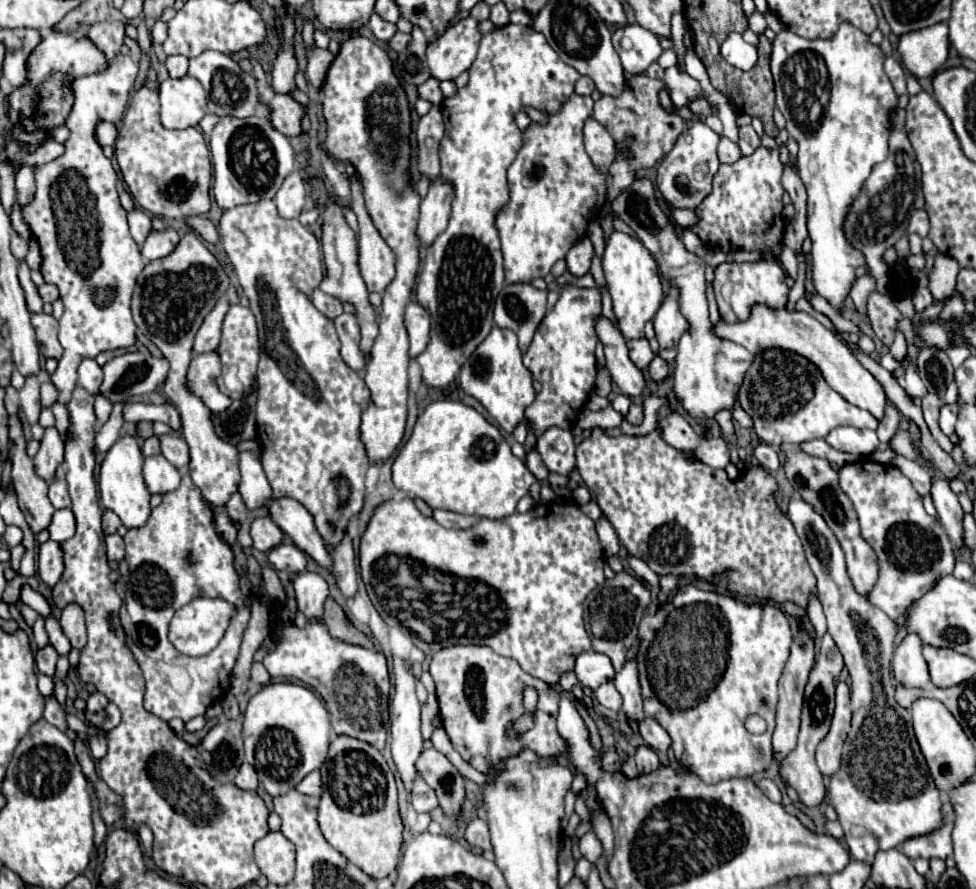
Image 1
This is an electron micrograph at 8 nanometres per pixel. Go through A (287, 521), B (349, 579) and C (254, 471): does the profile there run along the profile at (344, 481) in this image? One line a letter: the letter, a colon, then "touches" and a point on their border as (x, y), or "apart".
A: touches (311, 517)
B: touches (339, 542)
C: touches (266, 476)

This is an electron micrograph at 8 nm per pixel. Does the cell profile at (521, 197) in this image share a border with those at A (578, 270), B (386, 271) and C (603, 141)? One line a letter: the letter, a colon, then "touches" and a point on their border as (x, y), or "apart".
A: touches (574, 245)
B: apart
C: touches (586, 149)

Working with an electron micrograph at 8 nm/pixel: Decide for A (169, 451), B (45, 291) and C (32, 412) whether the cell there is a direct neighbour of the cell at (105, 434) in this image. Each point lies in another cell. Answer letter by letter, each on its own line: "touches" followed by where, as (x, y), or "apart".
A: apart
B: apart
C: apart

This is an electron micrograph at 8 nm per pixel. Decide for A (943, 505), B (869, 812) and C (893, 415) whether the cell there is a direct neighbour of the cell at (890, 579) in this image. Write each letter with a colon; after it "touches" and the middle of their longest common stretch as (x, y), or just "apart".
A: touches (946, 532)
B: touches (879, 609)
C: apart

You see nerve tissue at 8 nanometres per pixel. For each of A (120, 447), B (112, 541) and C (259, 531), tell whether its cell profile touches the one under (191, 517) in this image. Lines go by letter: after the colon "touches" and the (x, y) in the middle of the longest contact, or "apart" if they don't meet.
A: touches (144, 523)
B: touches (125, 549)
C: apart

